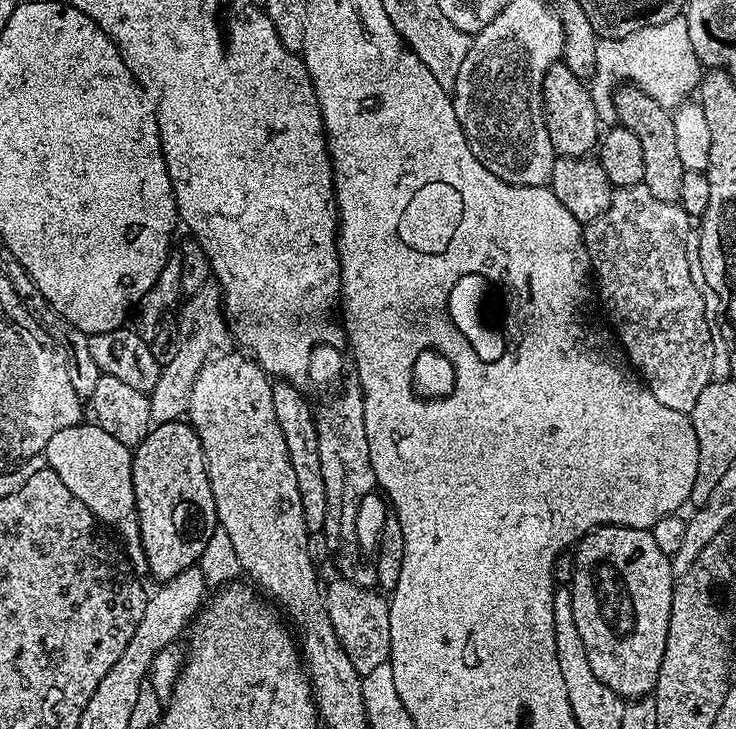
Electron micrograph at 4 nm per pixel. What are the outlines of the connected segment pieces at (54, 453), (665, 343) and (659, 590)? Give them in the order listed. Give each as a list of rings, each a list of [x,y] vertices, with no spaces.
[[[81,422],[66,430],[58,430],[58,434],[50,438],[43,454],[48,459],[48,467],[58,474],[58,478],[62,478],[70,494],[85,504],[105,529],[113,528],[120,535],[119,543],[127,559],[133,565],[143,565],[144,547],[140,541],[140,523],[136,517],[130,448],[118,442],[113,434],[108,434],[97,423]]]
[[[640,183],[616,188],[610,206],[582,228],[590,272],[600,291],[600,304],[616,331],[615,339],[627,363],[638,373],[650,394],[662,402],[662,406],[670,406],[670,410],[685,414],[692,413],[698,394],[712,383],[714,354],[718,350],[717,345],[712,345],[714,328],[708,325],[705,293],[694,275],[693,257],[692,260],[688,257],[688,224],[690,218],[677,201],[654,198],[647,186]]]
[[[609,524],[589,532],[575,545],[570,585],[574,626],[578,626],[590,670],[594,670],[598,682],[617,692],[625,701],[647,697],[658,682],[658,666],[662,666],[662,654],[666,654],[673,583],[670,557],[658,548],[649,529]]]

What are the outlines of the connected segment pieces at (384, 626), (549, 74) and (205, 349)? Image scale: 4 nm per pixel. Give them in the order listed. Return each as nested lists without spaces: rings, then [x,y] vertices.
[[[350,578],[334,580],[324,588],[331,625],[342,643],[346,658],[362,678],[375,667],[387,663],[392,649],[388,600],[379,591],[370,589],[371,587],[354,583]]]
[[[557,62],[550,66],[550,70],[546,70],[540,98],[544,102],[546,134],[550,134],[550,142],[557,157],[588,156],[597,147],[598,137],[602,132],[601,122],[595,114],[594,102],[591,100],[589,85],[562,62]]]
[[[206,286],[202,290],[198,290],[198,294],[187,297],[179,305],[179,308],[180,337],[178,343],[171,355],[168,356],[170,357],[168,364],[166,360],[161,367],[158,382],[149,395],[150,418],[153,425],[168,424],[172,420],[187,417],[190,406],[190,390],[194,390],[194,382],[198,378],[198,374],[204,369],[205,364],[209,363],[217,354],[223,353],[233,343],[232,334],[228,330],[228,322],[222,311],[219,287]]]

